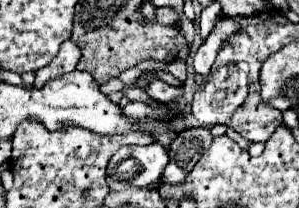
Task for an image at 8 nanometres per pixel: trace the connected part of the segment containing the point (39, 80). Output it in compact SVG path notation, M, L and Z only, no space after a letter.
M71 39L65 41L65 43L61 45L59 53L57 53L57 59L53 59L53 63L49 63L47 67L43 67L41 71L35 73L35 87L41 89L47 81L57 79L57 77L61 77L61 75L65 75L65 73L75 71L79 59L81 59L81 49L79 49L79 45L73 43Z

